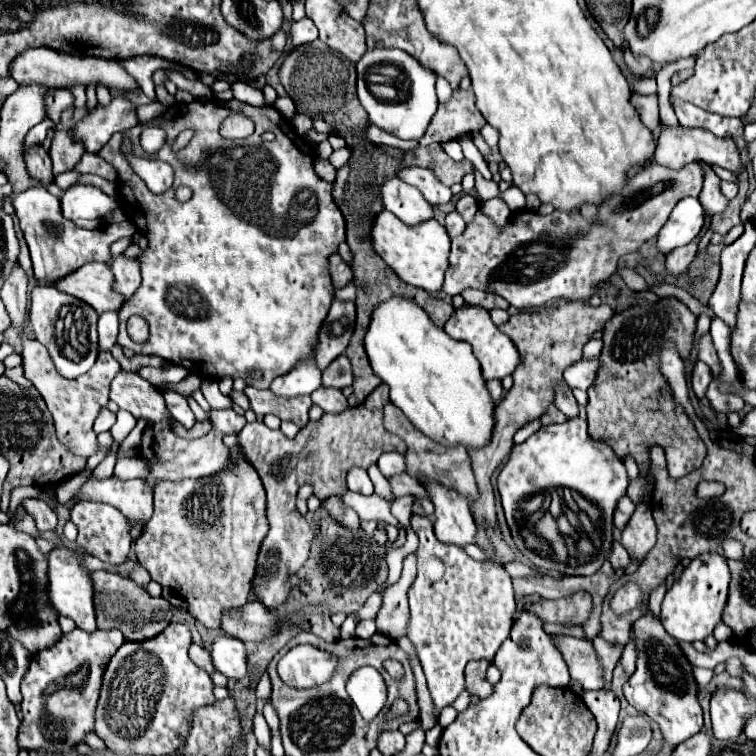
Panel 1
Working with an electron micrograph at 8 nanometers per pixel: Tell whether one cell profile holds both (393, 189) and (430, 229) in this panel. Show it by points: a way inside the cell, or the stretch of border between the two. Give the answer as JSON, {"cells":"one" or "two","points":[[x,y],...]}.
{"cells":"two","points":[[384,209],[396,214],[408,225],[417,225],[422,221],[434,219]]}

